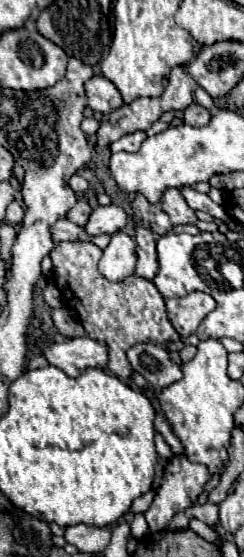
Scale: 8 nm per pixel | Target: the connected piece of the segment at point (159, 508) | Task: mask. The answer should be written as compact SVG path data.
M174 456L168 460L168 466L164 470L164 480L162 480L162 486L158 488L154 500L152 500L152 506L146 510L146 522L150 526L152 532L158 532L158 530L164 530L172 516L176 512L182 512L186 510L188 506L192 506L192 502L202 494L202 488L204 484L210 480L210 472L206 466L202 464L196 464L196 462L190 462L186 456Z

